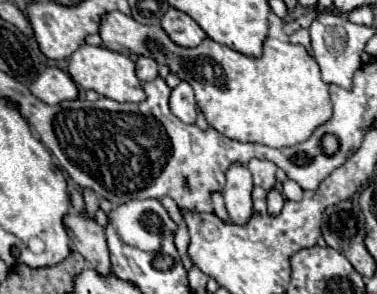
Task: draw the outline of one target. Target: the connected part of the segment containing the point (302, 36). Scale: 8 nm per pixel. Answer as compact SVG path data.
M296 30L296 32L290 36L290 42L292 42L292 44L303 45L310 55L313 54L310 46L310 36L308 36L308 30Z

